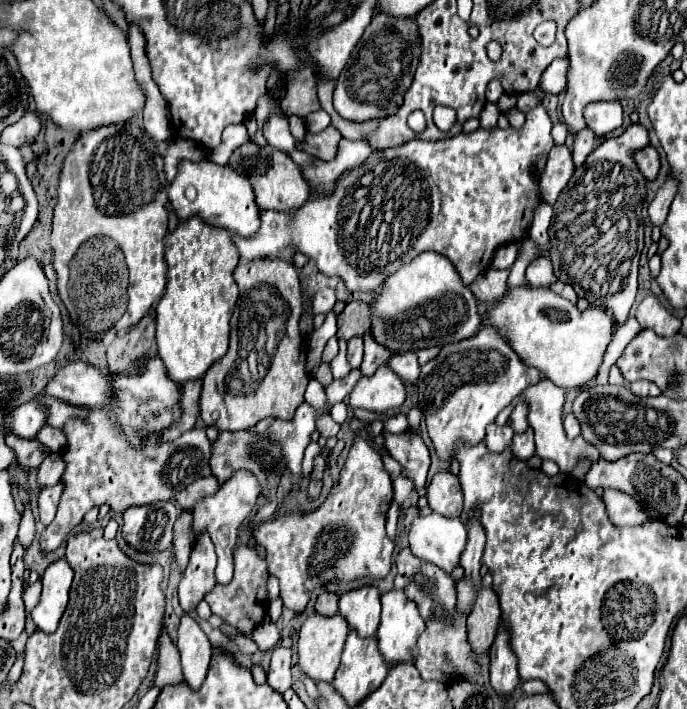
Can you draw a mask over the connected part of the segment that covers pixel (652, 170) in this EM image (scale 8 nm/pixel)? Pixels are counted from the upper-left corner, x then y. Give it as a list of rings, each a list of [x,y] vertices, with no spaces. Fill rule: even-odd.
[[[646,146],[634,154],[634,160],[638,164],[638,170],[646,176],[646,180],[654,180],[658,170],[660,170],[660,160],[658,152],[652,146]]]

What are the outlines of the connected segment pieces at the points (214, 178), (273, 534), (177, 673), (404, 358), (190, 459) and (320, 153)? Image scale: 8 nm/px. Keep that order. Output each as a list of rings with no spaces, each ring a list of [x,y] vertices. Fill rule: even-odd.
[[[186,160],[186,164],[178,166],[178,176],[168,186],[168,198],[180,220],[200,216],[206,224],[222,226],[240,236],[252,236],[258,230],[258,206],[252,186],[230,166],[220,166],[212,160],[202,160],[202,164]]]
[[[356,436],[338,484],[332,486],[332,492],[318,508],[312,512],[288,512],[252,528],[254,542],[266,550],[270,574],[280,580],[280,598],[286,608],[300,614],[308,604],[300,602],[300,598],[320,586],[352,582],[364,576],[384,578],[390,572],[394,542],[386,536],[384,520],[392,498],[392,478],[384,468],[382,456],[366,438]]]
[[[162,630],[158,644],[160,644],[160,656],[158,656],[158,672],[156,672],[156,680],[154,680],[156,686],[162,688],[162,686],[168,686],[168,684],[184,682],[178,648],[172,644],[166,630]]]
[[[414,352],[394,354],[394,356],[388,360],[388,366],[390,366],[398,376],[402,376],[402,380],[408,382],[408,384],[414,384],[414,382],[418,380],[420,366],[418,366],[418,360],[416,360],[416,354],[414,354]]]
[[[95,408],[88,414],[87,420],[80,418],[66,420],[62,432],[66,434],[68,440],[66,448],[62,450],[66,468],[60,482],[64,486],[64,492],[58,504],[56,518],[44,528],[40,536],[42,550],[56,550],[72,532],[72,528],[78,526],[84,514],[92,508],[100,508],[102,504],[108,504],[112,512],[124,512],[130,506],[146,506],[156,500],[170,500],[172,494],[180,492],[184,486],[192,484],[200,476],[210,474],[208,458],[212,454],[212,446],[206,438],[204,428],[188,430],[174,442],[162,442],[162,438],[156,432],[150,432],[150,436],[146,434],[142,436],[140,448],[134,448],[130,446],[122,426],[110,416],[108,411],[104,408]],[[174,452],[182,454],[182,472],[178,474],[180,482],[174,480],[174,488],[172,488],[170,480],[164,476],[164,470]]]
[[[328,126],[320,134],[306,132],[306,138],[302,142],[296,142],[296,150],[310,152],[310,156],[318,156],[318,160],[334,160],[340,138],[340,132],[334,126]]]

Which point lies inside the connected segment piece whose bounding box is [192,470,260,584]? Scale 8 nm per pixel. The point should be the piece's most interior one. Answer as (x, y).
(220, 515)

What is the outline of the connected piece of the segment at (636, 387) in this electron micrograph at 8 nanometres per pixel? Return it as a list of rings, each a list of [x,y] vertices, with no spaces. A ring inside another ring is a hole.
[[[648,380],[630,384],[630,390],[632,390],[636,396],[640,396],[640,398],[646,398],[646,396],[658,396],[658,394],[660,394],[660,388],[658,388],[654,382],[648,382]]]

